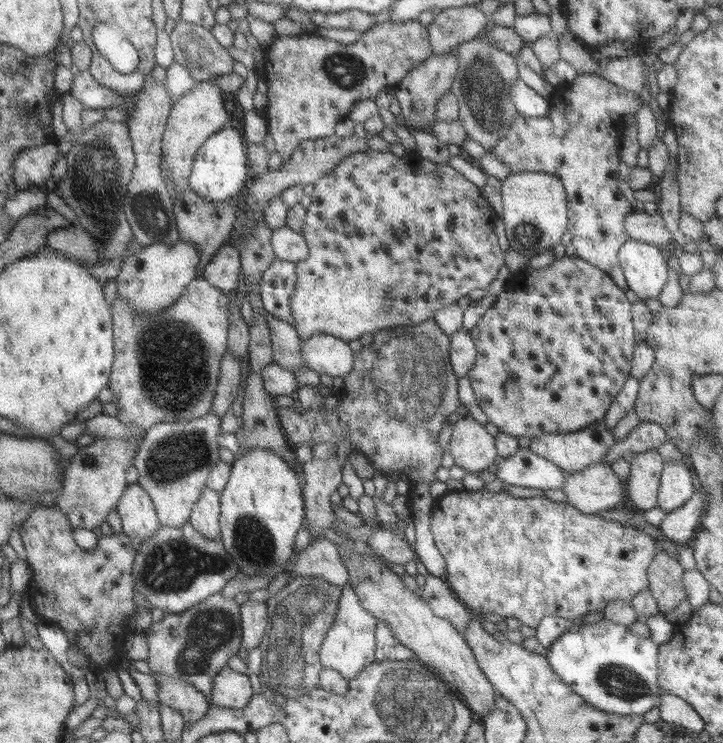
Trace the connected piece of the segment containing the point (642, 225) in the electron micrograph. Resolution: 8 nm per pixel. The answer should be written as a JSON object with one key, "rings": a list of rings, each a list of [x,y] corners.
{"rings":[[[638,211],[626,217],[628,236],[657,247],[665,246],[672,239],[672,233],[666,228],[659,213],[650,215]]]}

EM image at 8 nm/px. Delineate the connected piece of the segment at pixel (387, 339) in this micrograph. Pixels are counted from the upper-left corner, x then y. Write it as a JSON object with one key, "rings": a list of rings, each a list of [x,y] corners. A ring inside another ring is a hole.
{"rings":[[[433,318],[425,320],[423,323],[416,324],[415,326],[406,326],[406,327],[392,327],[390,330],[378,331],[373,333],[373,340],[369,345],[363,346],[362,349],[358,352],[355,352],[355,368],[348,372],[348,375],[344,376],[344,386],[340,391],[337,392],[340,397],[340,403],[337,410],[330,413],[325,409],[321,410],[304,410],[298,406],[279,408],[277,415],[279,416],[279,422],[284,426],[284,430],[287,431],[286,440],[290,444],[292,450],[296,449],[298,443],[308,443],[310,447],[316,446],[318,444],[327,444],[332,442],[335,446],[338,447],[340,441],[346,439],[352,443],[352,449],[356,449],[364,454],[364,456],[369,459],[370,463],[374,467],[375,471],[381,471],[387,480],[387,487],[384,492],[383,499],[388,504],[392,504],[392,500],[398,495],[396,482],[401,479],[401,474],[404,473],[404,469],[411,468],[416,470],[420,476],[418,482],[411,482],[410,484],[414,485],[409,492],[409,508],[411,512],[411,518],[414,521],[415,525],[415,538],[414,549],[416,553],[419,554],[420,562],[426,566],[428,572],[434,576],[440,577],[446,574],[446,563],[443,554],[439,552],[439,549],[435,546],[435,534],[431,530],[431,516],[432,508],[436,507],[436,501],[438,499],[436,496],[432,496],[432,484],[436,484],[436,471],[442,465],[442,456],[443,452],[438,446],[438,434],[441,432],[441,428],[445,427],[445,421],[450,414],[453,414],[458,409],[458,406],[461,405],[460,398],[458,398],[458,376],[456,376],[455,368],[452,368],[451,360],[451,336],[448,336],[448,333],[445,333],[443,329],[440,328],[438,322]]]}

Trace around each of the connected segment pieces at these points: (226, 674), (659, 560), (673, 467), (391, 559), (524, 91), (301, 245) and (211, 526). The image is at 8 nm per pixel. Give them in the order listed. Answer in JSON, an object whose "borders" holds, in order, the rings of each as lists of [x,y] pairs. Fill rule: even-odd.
{"borders":[[[[226,666],[212,679],[211,703],[220,708],[242,709],[252,699],[252,686],[246,674]]],[[[658,552],[650,567],[650,591],[658,603],[658,612],[672,612],[680,602],[687,599],[682,585],[684,569],[680,562],[670,558],[667,553]]],[[[686,460],[666,463],[659,483],[657,507],[667,513],[680,508],[692,498],[692,495],[695,495],[696,487],[697,480],[694,477],[694,470],[690,468]]],[[[378,527],[368,538],[368,545],[389,563],[404,565],[407,562],[416,562],[412,546],[393,527]]],[[[520,78],[510,85],[510,102],[516,105],[521,118],[540,119],[548,116],[550,110],[550,102],[546,97],[526,85]]],[[[286,225],[272,231],[271,244],[274,246],[275,255],[280,260],[297,263],[306,260],[310,254],[303,233],[296,232]]],[[[206,488],[191,512],[190,523],[209,540],[220,540],[222,498],[218,492]]]]}

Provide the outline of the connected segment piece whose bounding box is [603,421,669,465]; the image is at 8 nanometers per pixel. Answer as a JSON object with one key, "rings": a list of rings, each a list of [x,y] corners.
{"rings":[[[641,421],[640,425],[630,432],[630,435],[622,441],[616,443],[607,453],[606,460],[603,460],[604,463],[610,465],[611,463],[617,462],[618,460],[623,459],[623,456],[632,451],[632,453],[644,453],[648,450],[657,450],[662,444],[669,441],[666,432],[663,430],[662,426],[655,424],[654,422],[645,422]]]}

